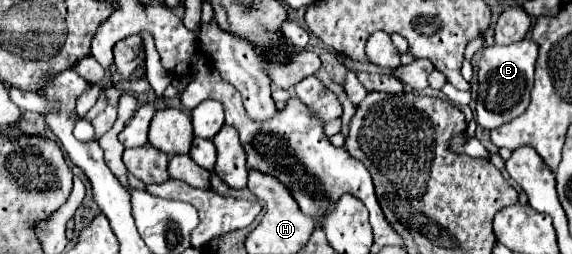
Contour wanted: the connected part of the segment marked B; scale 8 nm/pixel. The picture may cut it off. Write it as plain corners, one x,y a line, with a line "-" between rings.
520,40
508,46
490,46
484,50
478,70
478,98
476,98
476,122
482,128
494,130
498,124
508,122
522,114
530,102
530,90
534,82
534,64
538,58
538,44
534,40

